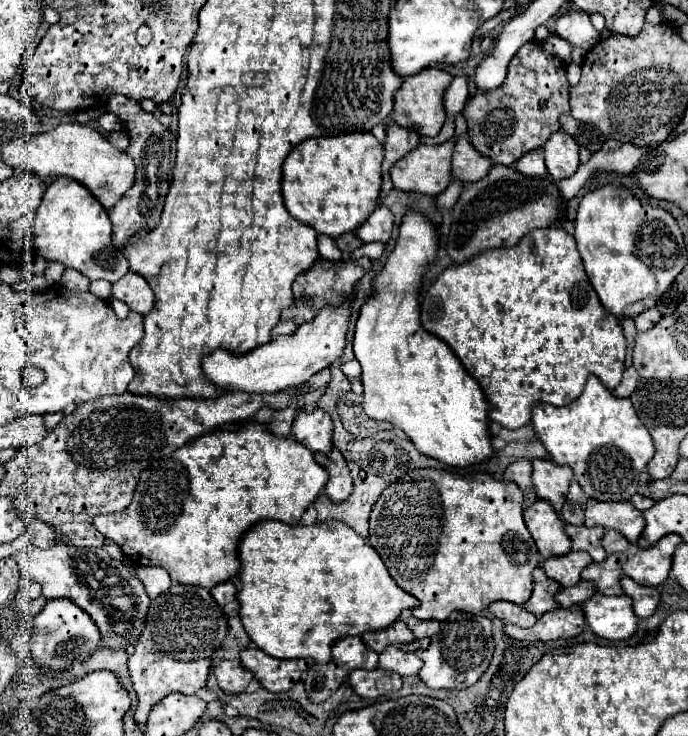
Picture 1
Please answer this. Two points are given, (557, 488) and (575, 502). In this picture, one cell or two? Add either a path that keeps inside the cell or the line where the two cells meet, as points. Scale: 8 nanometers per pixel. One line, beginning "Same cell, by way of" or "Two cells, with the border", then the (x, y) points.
Two cells, with the border (560, 515), (562, 514), (563, 504), (565, 503), (565, 498), (567, 497), (571, 482), (574, 481)

